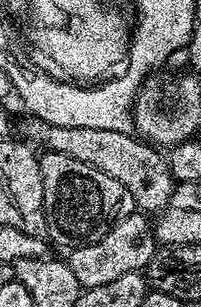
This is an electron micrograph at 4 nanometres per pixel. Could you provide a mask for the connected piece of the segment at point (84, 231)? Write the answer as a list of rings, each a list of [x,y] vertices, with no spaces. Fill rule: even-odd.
[[[44,152],[39,159],[43,180],[43,210],[47,216],[50,244],[64,245],[67,251],[97,243],[121,219],[136,212],[132,195],[112,175],[99,171],[89,163],[81,163],[69,155]]]

